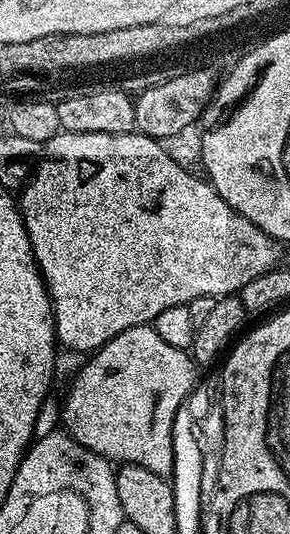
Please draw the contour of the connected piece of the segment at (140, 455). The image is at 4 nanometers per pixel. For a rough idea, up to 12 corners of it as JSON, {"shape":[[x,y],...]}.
{"shape":[[150,324],[89,357],[61,427],[119,465],[174,474],[191,353]]}

